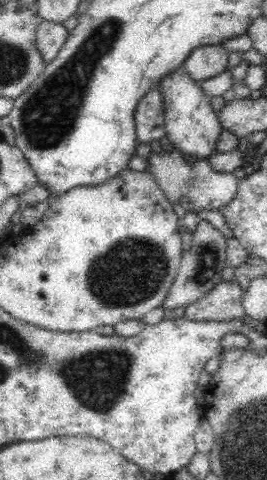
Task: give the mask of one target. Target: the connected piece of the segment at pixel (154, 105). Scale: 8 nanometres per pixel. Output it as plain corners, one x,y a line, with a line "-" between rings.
152,89
144,95
134,111
134,125
136,125
136,141
138,143
152,143
160,141
166,135
166,121
164,121
164,105
158,95
158,89

